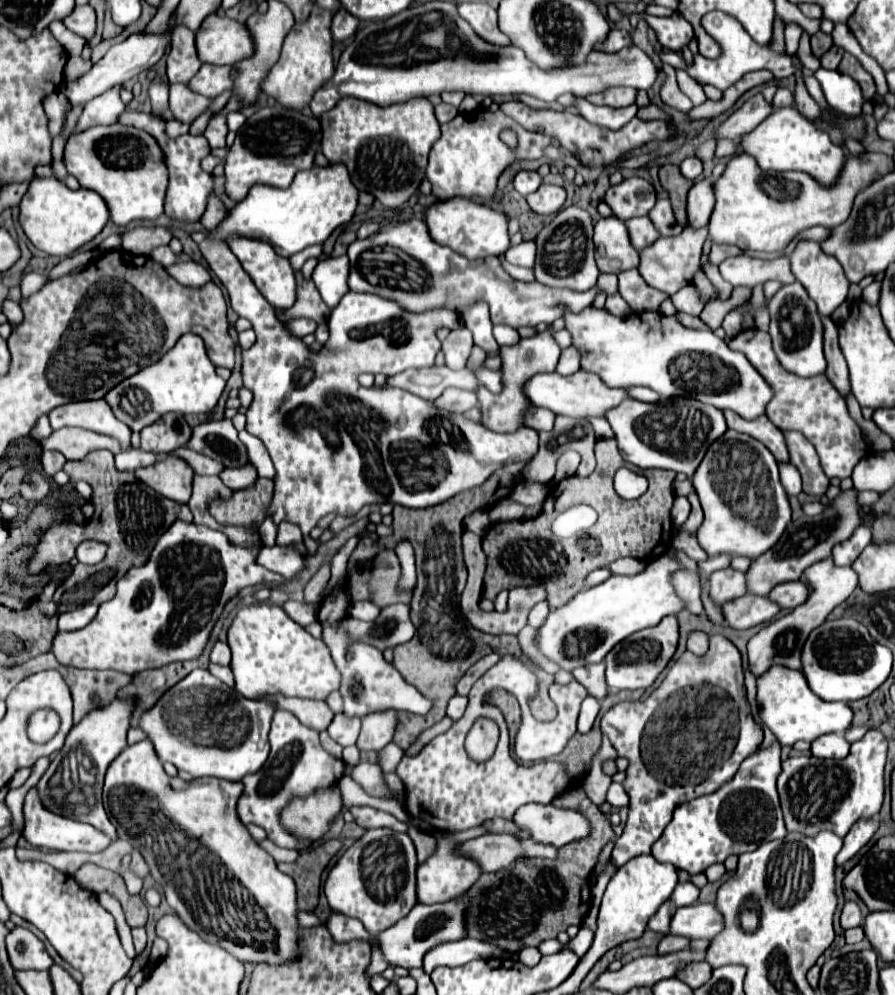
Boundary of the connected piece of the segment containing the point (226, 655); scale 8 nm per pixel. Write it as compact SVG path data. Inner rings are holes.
M218 641L212 651L210 651L210 661L218 663L218 665L228 665L230 663L230 647L222 641Z

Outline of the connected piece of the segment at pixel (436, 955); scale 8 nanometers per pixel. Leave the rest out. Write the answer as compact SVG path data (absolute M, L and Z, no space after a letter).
M466 939L466 941L454 941L450 945L438 945L438 949L432 949L426 953L424 971L428 975L436 965L466 965L468 961L476 959L488 959L488 957L504 957L504 949L490 943L490 941L478 941L478 939Z

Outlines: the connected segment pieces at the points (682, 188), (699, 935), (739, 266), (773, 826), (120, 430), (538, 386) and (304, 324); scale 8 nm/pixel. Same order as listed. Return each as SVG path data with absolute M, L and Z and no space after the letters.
M664 165L660 169L660 183L668 191L668 195L670 195L676 221L682 227L686 227L688 225L688 217L686 217L686 195L688 195L688 191L690 191L690 187L694 183L692 181L686 181L682 177L678 165Z
M696 903L678 909L670 931L690 939L714 939L724 931L724 917L714 903Z
M750 255L728 257L720 263L720 275L728 283L732 283L734 287L738 287L738 285L754 287L754 285L766 283L770 279L776 279L776 281L782 281L782 283L794 281L788 257L770 259L770 261L754 259Z
M778 741L770 747L760 747L758 753L744 759L738 773L718 791L676 807L662 837L652 845L652 857L696 875L704 873L714 863L724 863L730 855L742 855L758 849L762 843L782 839L786 827L776 793L780 749Z
M80 401L80 403L70 403L56 407L48 413L50 425L54 431L62 427L82 427L90 429L102 435L110 435L120 439L122 445L130 447L130 435L132 431L114 417L110 405L102 401Z
M580 369L578 373L568 375L568 377L562 377L558 373L538 373L526 381L524 395L528 397L528 401L532 405L544 407L556 415L568 415L568 417L590 417L590 415L602 417L606 413L606 409L612 409L622 399L626 399L624 389L612 389L612 387L604 385L604 381L596 373L590 373L584 369Z
M300 317L300 319L290 319L284 323L288 327L288 331L294 335L294 337L306 337L310 333L314 333L316 329L316 323L312 319L306 319L306 317Z

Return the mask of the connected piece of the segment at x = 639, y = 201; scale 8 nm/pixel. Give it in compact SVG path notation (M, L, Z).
M640 177L624 179L620 185L612 185L606 191L606 203L614 211L614 217L628 221L630 217L644 217L656 203L654 187Z

